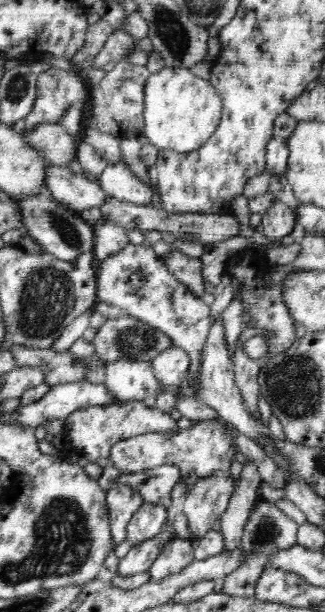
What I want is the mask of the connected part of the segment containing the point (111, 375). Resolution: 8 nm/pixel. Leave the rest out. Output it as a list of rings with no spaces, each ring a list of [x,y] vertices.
[[[123,359],[105,363],[106,380],[108,392],[119,400],[126,401],[143,401],[147,395],[156,395],[159,382],[154,376],[151,361]]]

